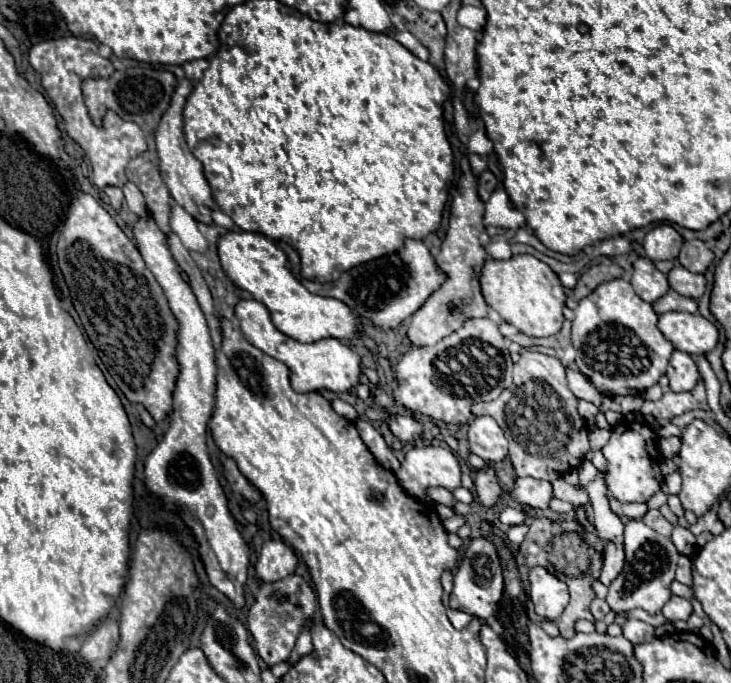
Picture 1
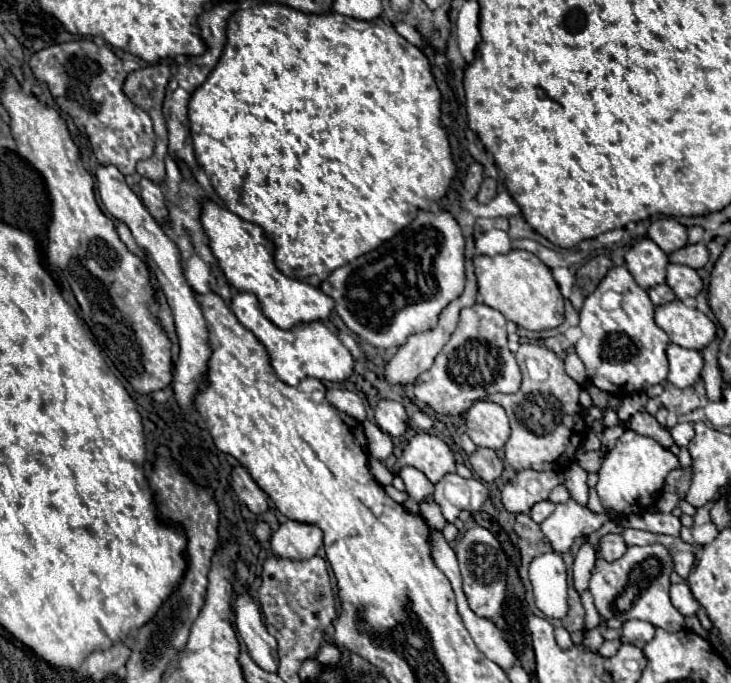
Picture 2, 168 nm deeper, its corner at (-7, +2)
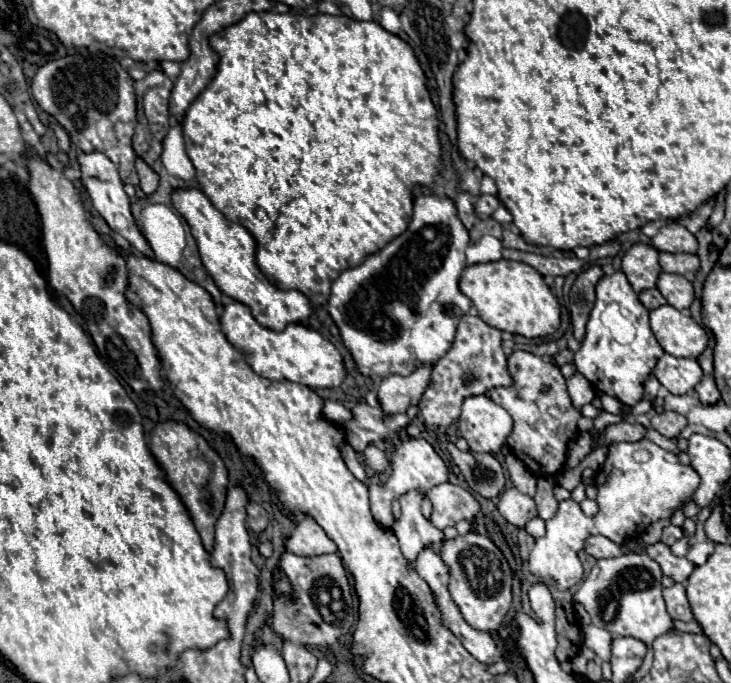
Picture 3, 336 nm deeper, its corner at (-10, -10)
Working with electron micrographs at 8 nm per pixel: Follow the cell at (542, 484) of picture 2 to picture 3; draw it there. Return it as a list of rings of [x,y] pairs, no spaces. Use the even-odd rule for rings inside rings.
[[[508,488],[502,492],[498,500],[498,512],[514,526],[524,528],[530,518],[536,516],[536,506],[534,500],[516,488]]]

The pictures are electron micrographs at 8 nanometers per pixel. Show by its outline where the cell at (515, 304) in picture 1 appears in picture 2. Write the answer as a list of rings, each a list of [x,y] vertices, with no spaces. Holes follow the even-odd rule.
[[[511,250],[509,254],[497,254],[497,256],[475,256],[475,276],[479,284],[479,294],[483,296],[483,302],[495,310],[499,310],[507,320],[515,322],[517,326],[525,330],[549,330],[557,328],[565,320],[563,310],[563,296],[559,292],[559,286],[551,274],[551,270],[531,252],[525,250]]]

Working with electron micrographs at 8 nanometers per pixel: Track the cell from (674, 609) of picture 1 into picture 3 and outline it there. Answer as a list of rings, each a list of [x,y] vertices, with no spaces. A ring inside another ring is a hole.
[[[674,584],[670,588],[664,588],[662,596],[664,596],[668,612],[670,612],[670,616],[674,620],[684,620],[684,622],[694,620],[690,604],[688,604],[688,598],[686,598],[686,590],[684,590],[682,584]]]

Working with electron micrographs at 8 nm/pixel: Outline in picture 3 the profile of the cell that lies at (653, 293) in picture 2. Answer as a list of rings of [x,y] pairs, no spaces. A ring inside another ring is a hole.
[[[650,288],[650,290],[642,290],[640,294],[638,294],[638,300],[648,308],[648,310],[654,310],[654,308],[658,308],[658,306],[662,306],[662,304],[666,304],[666,300],[664,300],[664,296],[660,296],[660,292],[656,290],[656,288]]]

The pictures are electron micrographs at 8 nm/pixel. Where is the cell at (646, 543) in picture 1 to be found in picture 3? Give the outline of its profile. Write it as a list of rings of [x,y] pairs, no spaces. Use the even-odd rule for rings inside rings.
[[[628,552],[616,558],[600,558],[574,592],[574,602],[580,602],[592,618],[592,624],[608,630],[612,636],[632,636],[652,644],[656,636],[670,632],[672,618],[668,616],[662,598],[662,570],[644,552]]]

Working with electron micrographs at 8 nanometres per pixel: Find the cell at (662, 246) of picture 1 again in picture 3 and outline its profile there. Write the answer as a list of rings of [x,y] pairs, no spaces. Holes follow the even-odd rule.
[[[666,222],[658,234],[652,238],[652,246],[660,252],[688,252],[696,254],[698,242],[696,236],[690,234],[682,224],[678,222]]]

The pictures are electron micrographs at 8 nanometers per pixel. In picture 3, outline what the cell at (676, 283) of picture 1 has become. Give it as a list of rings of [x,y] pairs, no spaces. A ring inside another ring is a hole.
[[[662,272],[658,276],[656,288],[666,298],[666,302],[670,306],[674,306],[676,310],[686,310],[692,304],[692,300],[694,300],[694,288],[692,288],[692,284],[684,276],[680,276],[680,274]]]

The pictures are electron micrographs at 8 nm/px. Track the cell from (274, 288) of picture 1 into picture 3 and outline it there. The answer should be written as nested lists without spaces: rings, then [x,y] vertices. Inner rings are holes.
[[[198,188],[174,190],[172,204],[188,222],[190,232],[192,232],[198,252],[200,252],[200,260],[202,260],[206,272],[212,276],[214,284],[232,300],[248,306],[258,324],[262,324],[264,328],[270,328],[270,330],[284,330],[288,324],[302,322],[312,314],[312,306],[302,292],[280,290],[264,278],[264,274],[258,270],[256,258],[254,258],[256,240],[250,236],[250,232],[244,226],[226,220],[226,216],[220,210],[216,210],[212,206],[212,202]]]

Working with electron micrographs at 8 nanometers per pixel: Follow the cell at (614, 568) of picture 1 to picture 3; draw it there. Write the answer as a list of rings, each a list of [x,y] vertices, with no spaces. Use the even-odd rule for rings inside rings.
[[[588,536],[584,542],[584,550],[594,558],[612,558],[622,554],[622,548],[604,536]]]

